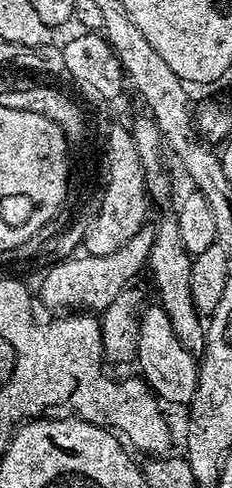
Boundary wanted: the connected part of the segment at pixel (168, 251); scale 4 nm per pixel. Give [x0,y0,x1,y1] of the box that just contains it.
[149,216,205,352]

